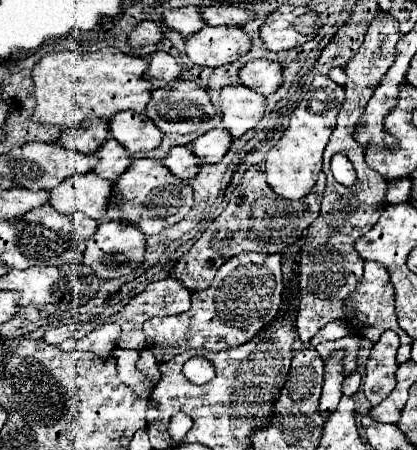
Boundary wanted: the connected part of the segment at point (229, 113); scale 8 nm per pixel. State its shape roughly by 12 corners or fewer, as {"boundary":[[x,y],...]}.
{"boundary":[[247,86],[221,90],[221,124],[241,138],[265,114],[265,98]]}

